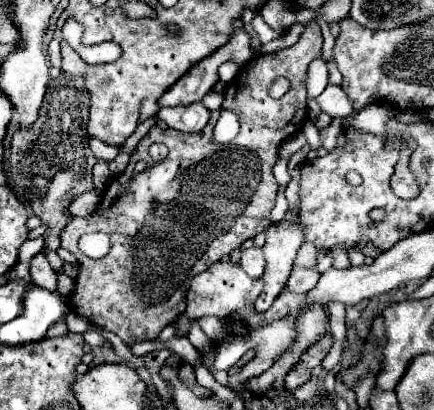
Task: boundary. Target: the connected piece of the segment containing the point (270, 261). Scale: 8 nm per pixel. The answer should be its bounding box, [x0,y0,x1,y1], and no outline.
[255,221,303,313]

